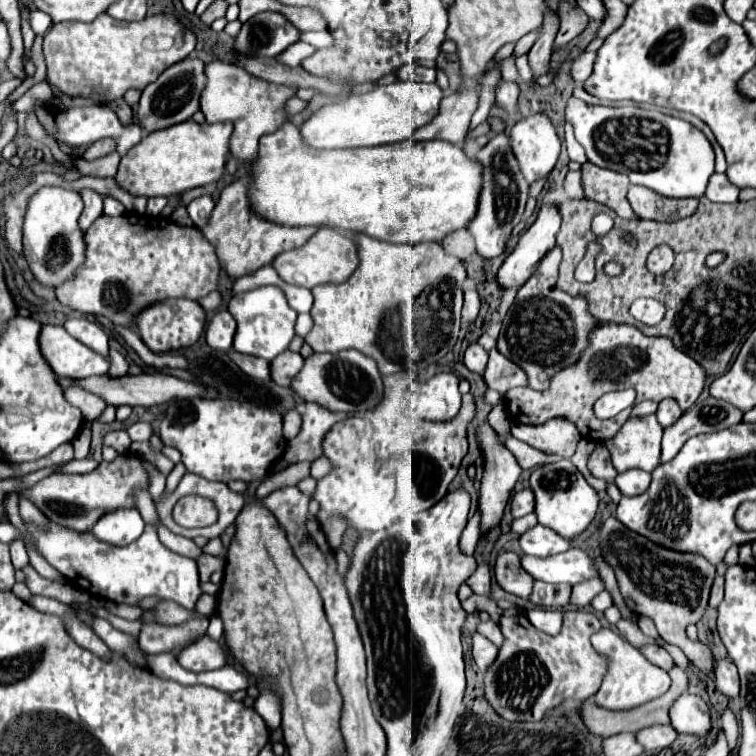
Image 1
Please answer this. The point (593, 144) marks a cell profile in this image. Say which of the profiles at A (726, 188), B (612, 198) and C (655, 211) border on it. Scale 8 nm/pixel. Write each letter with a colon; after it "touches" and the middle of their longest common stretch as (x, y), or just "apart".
A: touches (707, 183)
B: touches (610, 170)
C: touches (663, 194)

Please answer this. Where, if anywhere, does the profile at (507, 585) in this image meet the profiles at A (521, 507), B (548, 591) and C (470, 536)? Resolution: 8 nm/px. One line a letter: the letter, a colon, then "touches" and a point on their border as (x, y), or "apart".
A: apart
B: touches (531, 590)
C: apart

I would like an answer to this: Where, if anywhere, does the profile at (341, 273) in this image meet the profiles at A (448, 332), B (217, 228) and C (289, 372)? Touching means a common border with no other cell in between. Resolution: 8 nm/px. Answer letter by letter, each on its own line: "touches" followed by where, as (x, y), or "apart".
A: touches (350, 275)
B: touches (296, 247)
C: apart

